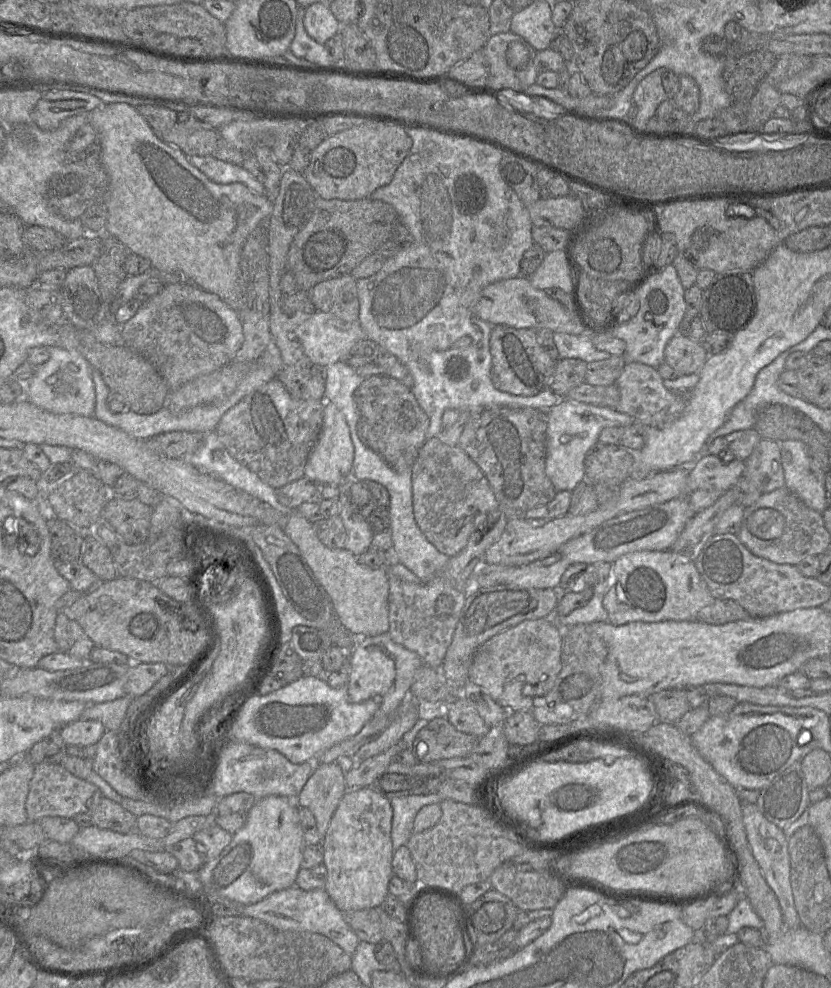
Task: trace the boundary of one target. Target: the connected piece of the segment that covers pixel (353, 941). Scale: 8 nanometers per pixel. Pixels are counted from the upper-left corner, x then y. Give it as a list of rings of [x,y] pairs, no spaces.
[[[298,886],[277,891],[261,901],[245,905],[242,915],[258,919],[279,931],[298,931],[321,934],[352,957],[360,940],[342,913],[323,890],[305,891]]]

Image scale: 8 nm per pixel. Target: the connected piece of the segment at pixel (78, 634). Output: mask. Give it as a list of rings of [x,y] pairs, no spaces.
[[[60,611],[55,622],[55,641],[58,650],[78,659],[89,659],[95,646],[77,621],[70,618],[67,611]]]

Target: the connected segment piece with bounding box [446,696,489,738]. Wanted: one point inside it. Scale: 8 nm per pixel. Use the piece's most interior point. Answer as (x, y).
(461, 714)

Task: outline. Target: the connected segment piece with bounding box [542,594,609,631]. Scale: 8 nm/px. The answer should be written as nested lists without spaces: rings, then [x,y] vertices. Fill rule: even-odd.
[[[594,594],[592,599],[584,607],[576,609],[568,615],[562,616],[557,613],[554,613],[553,615],[550,616],[550,618],[542,618],[542,619],[550,619],[550,621],[562,631],[577,624],[590,624],[593,622],[609,622],[608,613],[603,607],[603,599],[604,595]]]

